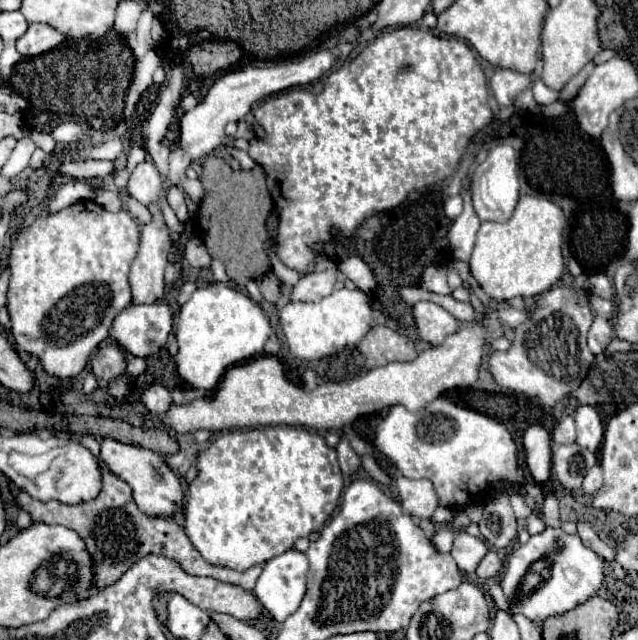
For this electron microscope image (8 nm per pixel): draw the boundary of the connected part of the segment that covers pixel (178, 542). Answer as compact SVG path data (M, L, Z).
M103 470L103 474L101 474L99 496L89 502L81 502L75 506L63 504L59 500L41 502L41 500L31 498L27 492L19 492L17 502L19 502L21 510L31 514L33 522L61 524L65 528L75 530L83 538L87 552L91 554L91 560L93 560L91 586L97 586L97 588L115 584L139 558L143 558L143 554L151 554L151 552L167 554L169 558L175 558L183 566L183 570L187 570L187 574L211 576L221 582L243 586L245 590L255 588L255 582L257 582L261 568L263 568L263 566L253 566L245 572L237 572L237 570L227 570L227 568L219 568L219 566L207 566L207 562L203 562L203 558L199 558L199 552L191 546L189 538L183 534L183 528L173 518L163 518L163 516L149 518L145 512L141 512L137 508L133 494L131 494L131 486L125 480L121 480L119 476L111 474L109 470Z

